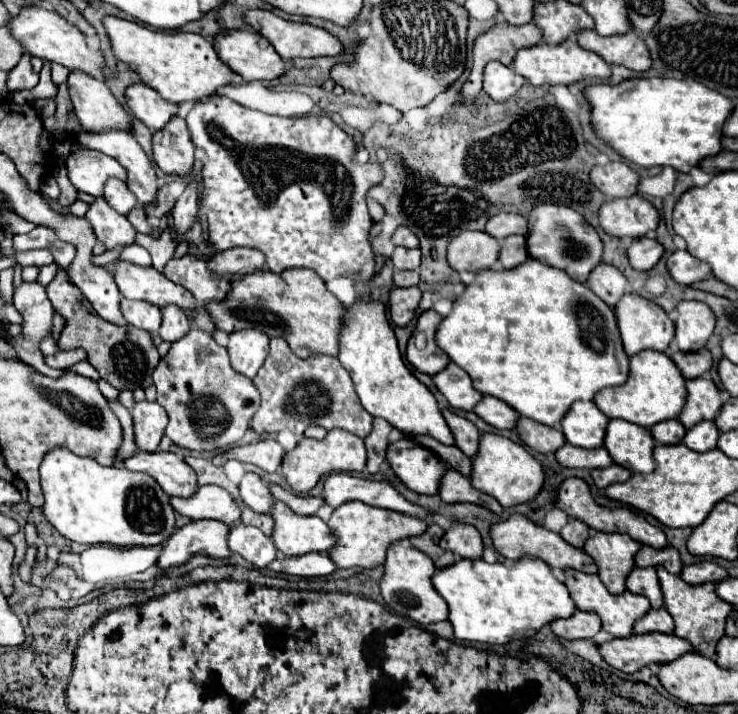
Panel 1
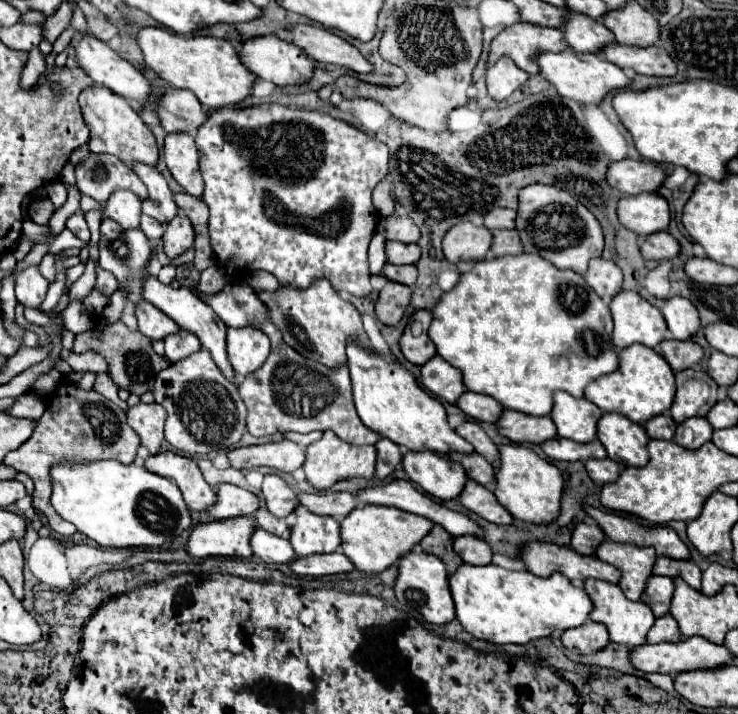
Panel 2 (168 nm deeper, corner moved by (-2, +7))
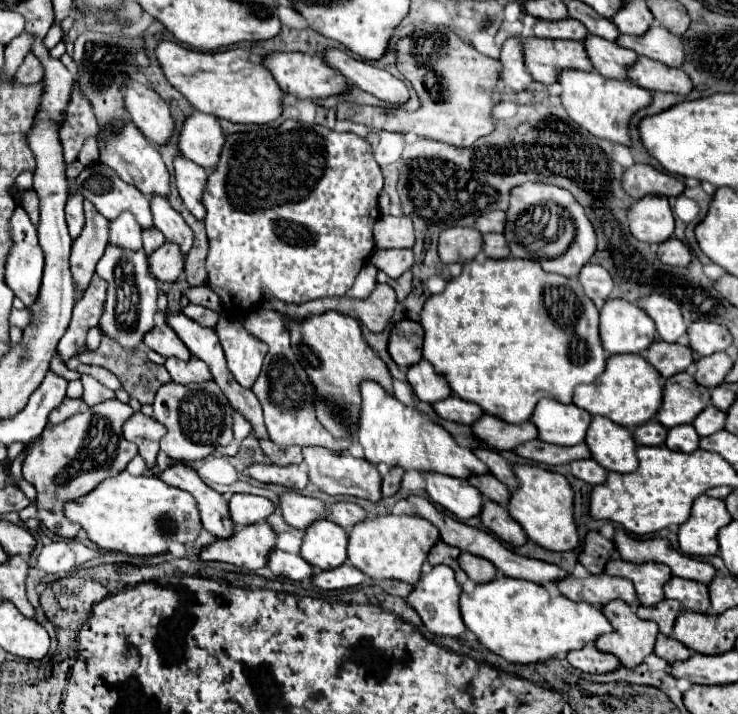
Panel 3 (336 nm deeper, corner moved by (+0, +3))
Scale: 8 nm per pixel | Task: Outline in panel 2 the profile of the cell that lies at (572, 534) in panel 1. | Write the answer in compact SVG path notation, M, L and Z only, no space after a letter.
M579 522L573 530L573 536L571 536L571 548L579 554L585 554L585 556L591 556L595 554L597 546L605 540L605 534L603 530L597 526L597 524L585 524L585 522Z

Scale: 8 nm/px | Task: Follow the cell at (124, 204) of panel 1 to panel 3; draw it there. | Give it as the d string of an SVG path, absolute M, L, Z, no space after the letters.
M121 214L117 222L111 222L109 230L109 244L133 252L141 250L141 226L137 226L137 220L131 214Z

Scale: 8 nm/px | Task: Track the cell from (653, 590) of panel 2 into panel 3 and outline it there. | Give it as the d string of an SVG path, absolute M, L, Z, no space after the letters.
M667 600L667 602L661 602L661 606L639 606L637 608L637 616L641 620L653 620L653 622L657 622L661 634L671 636L675 620L681 614L681 610L683 608L681 608L679 602Z

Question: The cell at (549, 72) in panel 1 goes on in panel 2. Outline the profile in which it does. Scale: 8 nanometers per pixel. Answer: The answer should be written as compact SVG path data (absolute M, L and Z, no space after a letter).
M543 52L537 56L539 74L547 78L561 96L571 98L579 104L599 104L601 98L607 92L621 90L629 86L629 78L623 74L623 70L597 54L577 54L577 52Z

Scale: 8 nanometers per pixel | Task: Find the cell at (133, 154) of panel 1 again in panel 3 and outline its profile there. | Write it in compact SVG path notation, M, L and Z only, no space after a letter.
M151 198L151 210L155 228L163 232L165 240L171 244L177 244L183 254L187 254L193 246L193 232L185 224L179 212L175 212L167 198Z

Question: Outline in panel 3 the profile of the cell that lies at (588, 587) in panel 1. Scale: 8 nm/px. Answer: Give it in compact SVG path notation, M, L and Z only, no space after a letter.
M611 602L609 606L603 606L601 612L615 632L601 636L595 642L595 648L619 658L625 668L637 668L653 652L659 634L657 624L639 620L631 606L625 606L623 602Z

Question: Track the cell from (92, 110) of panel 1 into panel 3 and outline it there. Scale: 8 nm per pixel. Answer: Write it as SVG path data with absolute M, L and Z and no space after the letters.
M133 122L125 124L125 130L121 130L121 134L103 134L103 142L101 142L101 162L111 166L121 180L125 180L127 184L133 184L137 190L141 190L147 196L169 196L169 172L161 160L159 150L137 130L137 126L133 126Z

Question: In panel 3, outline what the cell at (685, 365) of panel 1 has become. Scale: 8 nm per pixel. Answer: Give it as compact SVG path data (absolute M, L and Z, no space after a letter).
M655 340L643 354L647 362L663 376L669 378L677 372L685 372L687 366L693 362L693 354L683 344L669 344Z

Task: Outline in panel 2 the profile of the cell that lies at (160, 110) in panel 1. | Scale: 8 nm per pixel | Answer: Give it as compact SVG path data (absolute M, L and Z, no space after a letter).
M173 88L155 100L157 118L167 132L189 132L193 134L203 124L207 110L189 90Z

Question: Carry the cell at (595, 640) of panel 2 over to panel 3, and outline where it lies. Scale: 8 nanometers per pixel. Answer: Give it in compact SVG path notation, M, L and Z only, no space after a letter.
M585 646L585 650L575 650L567 654L567 662L587 674L607 674L617 670L621 664L613 654L601 654L595 646Z

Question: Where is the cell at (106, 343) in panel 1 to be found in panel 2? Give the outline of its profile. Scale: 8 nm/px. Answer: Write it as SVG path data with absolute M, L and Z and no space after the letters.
M121 320L105 326L101 330L101 334L97 334L95 330L75 334L73 352L83 352L83 350L97 350L99 354L103 354L103 358L107 360L107 368L109 368L107 374L111 376L111 380L119 388L125 388L125 390L139 394L139 396L153 388L153 382L155 382L159 370L163 370L169 364L169 360L165 356L155 354L153 346L151 346L151 338L129 330Z

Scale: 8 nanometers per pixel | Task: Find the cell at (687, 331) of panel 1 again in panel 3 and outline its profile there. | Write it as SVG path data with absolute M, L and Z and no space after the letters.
M651 294L639 300L639 308L645 310L649 318L655 322L661 340L677 342L685 334L685 322L681 310L673 300L659 294Z

